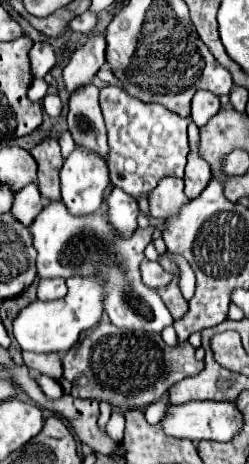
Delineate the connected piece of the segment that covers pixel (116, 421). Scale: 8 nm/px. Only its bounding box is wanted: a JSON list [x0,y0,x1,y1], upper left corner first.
[106,412,125,443]

